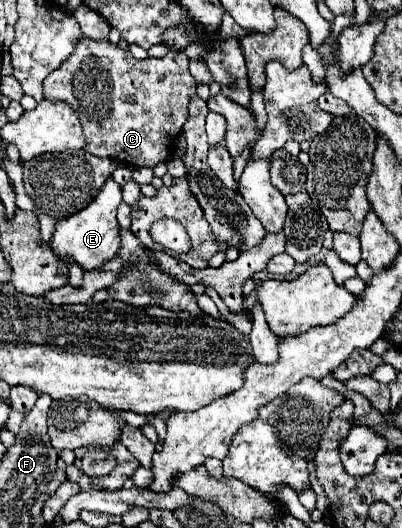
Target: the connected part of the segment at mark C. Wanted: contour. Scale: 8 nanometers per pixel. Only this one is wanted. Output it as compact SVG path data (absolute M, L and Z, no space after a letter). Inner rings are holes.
M82 36L74 52L46 76L44 80L44 98L52 102L66 102L74 108L80 118L80 124L86 134L86 150L94 156L114 158L122 164L134 168L146 166L154 168L160 162L166 162L172 154L172 144L182 132L182 126L188 116L190 96L196 92L196 80L188 70L188 56L184 52L168 52L164 58L146 58L136 60L132 54L112 44L110 40L92 40Z

